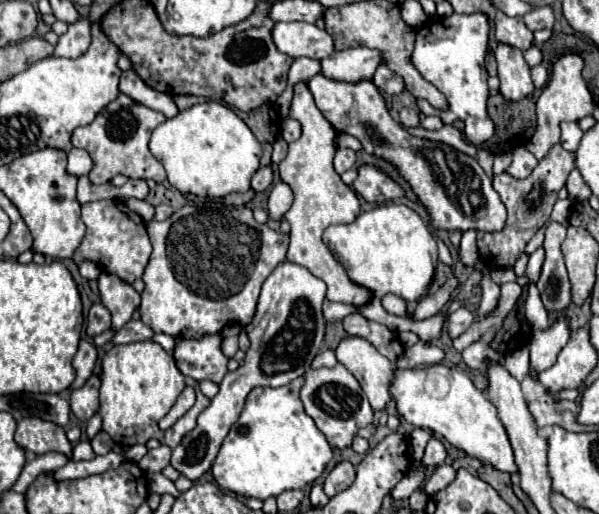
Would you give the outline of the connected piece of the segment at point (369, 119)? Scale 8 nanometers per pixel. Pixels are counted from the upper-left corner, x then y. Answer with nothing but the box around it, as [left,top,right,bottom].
[308,73,506,231]

